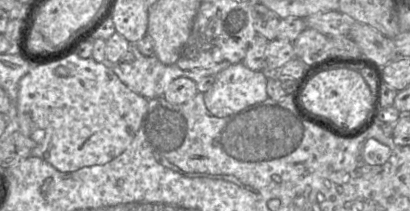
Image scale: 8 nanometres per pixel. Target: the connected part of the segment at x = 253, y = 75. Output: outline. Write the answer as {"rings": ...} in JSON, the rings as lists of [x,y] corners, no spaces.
{"rings":[[[242,62],[231,64],[203,94],[205,106],[216,117],[239,113],[268,98],[267,81],[262,71],[251,70]]]}

